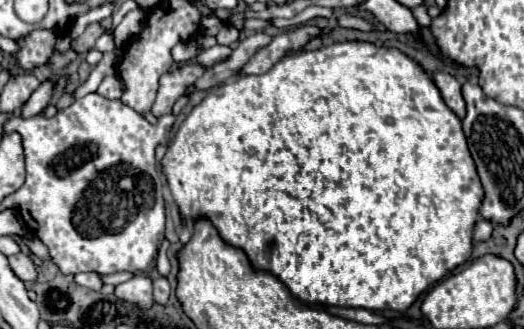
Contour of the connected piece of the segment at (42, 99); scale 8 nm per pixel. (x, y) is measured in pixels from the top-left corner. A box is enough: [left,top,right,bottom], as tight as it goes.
[21,81,55,119]

